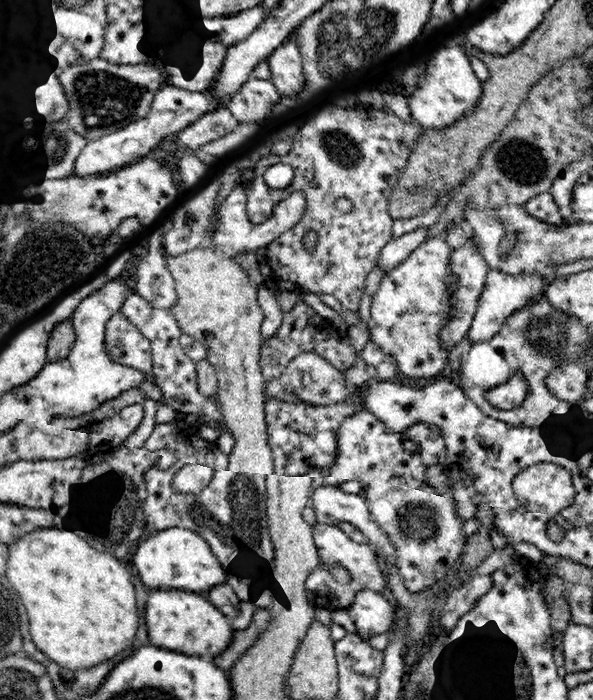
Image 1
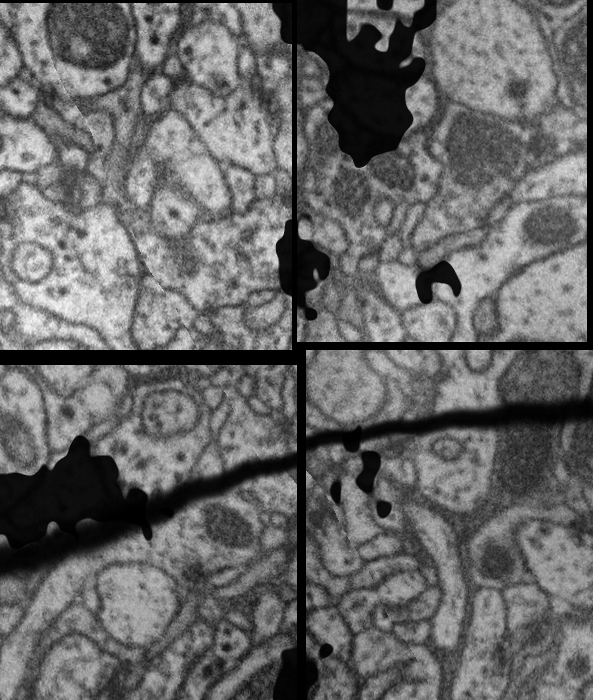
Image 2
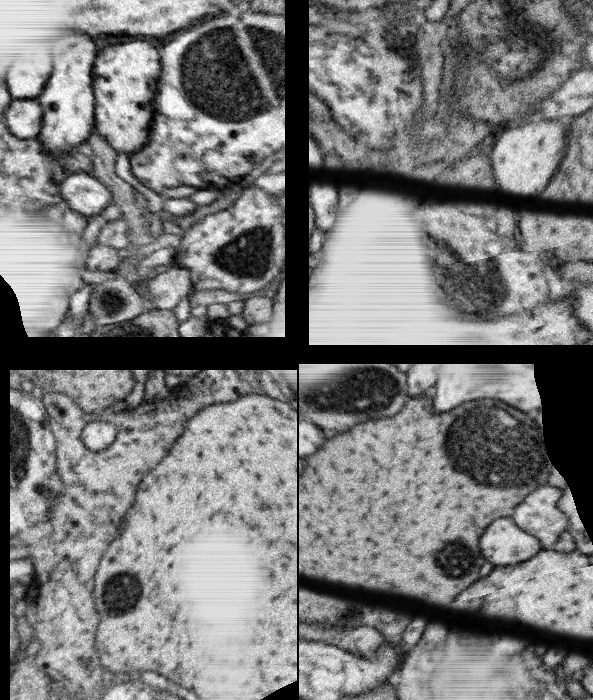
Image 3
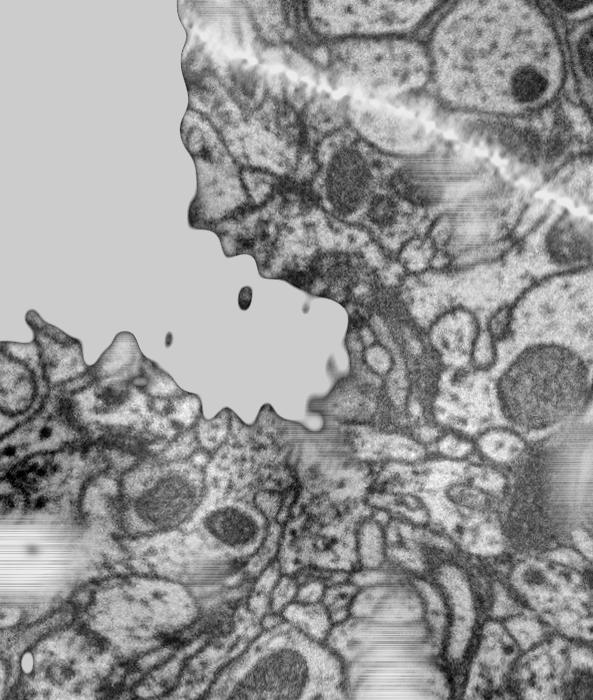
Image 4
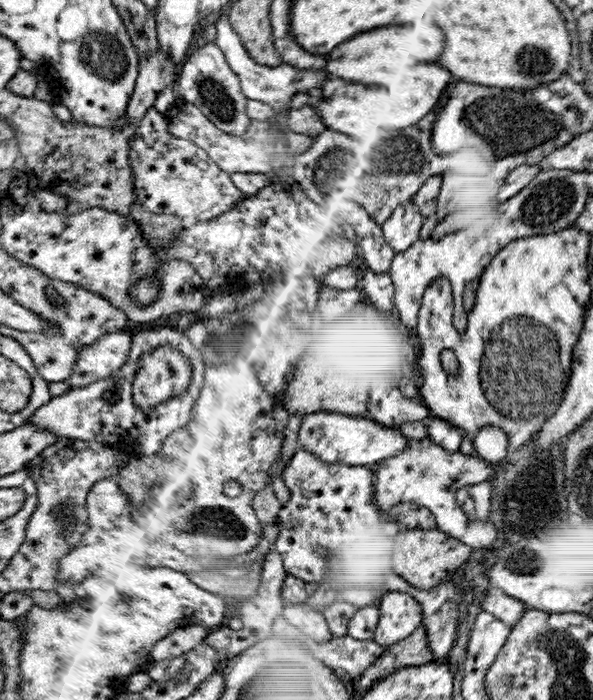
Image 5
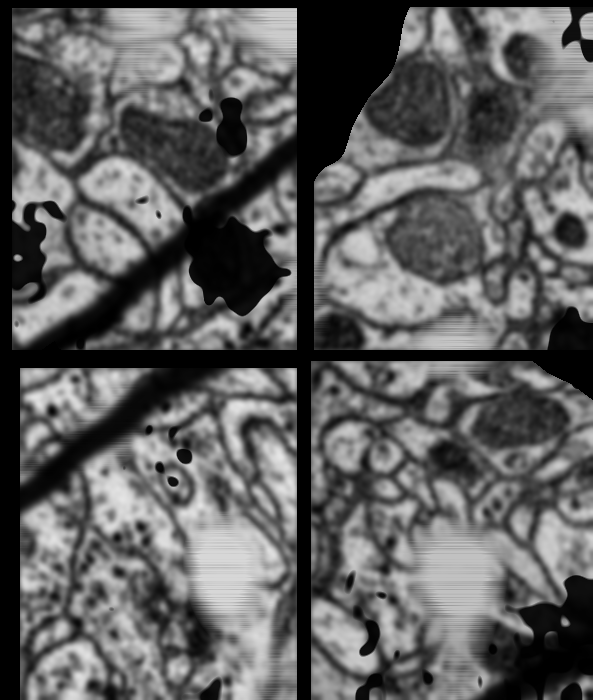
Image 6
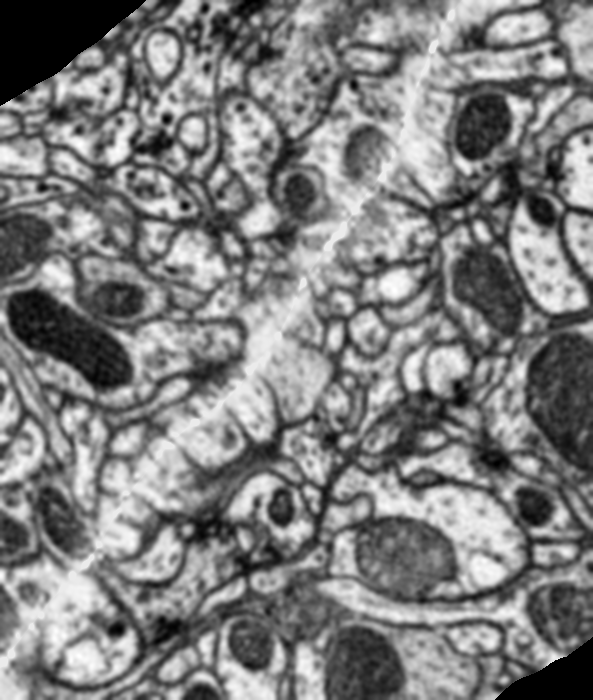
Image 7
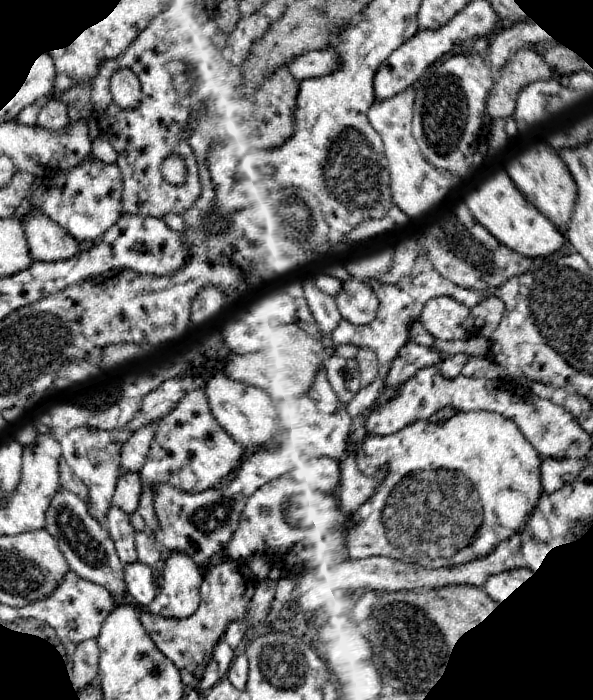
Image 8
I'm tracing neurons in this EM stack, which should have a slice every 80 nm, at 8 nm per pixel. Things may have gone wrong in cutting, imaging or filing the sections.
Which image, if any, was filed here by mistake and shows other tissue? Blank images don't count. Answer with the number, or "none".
3

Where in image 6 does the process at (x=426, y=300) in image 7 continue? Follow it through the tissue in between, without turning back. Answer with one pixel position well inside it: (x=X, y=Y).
(x=244, y=79)

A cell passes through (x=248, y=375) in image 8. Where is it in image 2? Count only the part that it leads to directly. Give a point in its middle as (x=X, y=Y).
(x=339, y=380)

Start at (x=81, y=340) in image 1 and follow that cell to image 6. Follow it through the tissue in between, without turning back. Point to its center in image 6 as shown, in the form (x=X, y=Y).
(x=325, y=338)

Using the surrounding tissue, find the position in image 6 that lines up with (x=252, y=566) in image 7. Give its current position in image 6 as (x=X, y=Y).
(x=569, y=142)

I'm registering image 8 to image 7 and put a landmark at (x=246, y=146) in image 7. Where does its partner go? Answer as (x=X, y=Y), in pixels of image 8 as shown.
(x=237, y=175)

